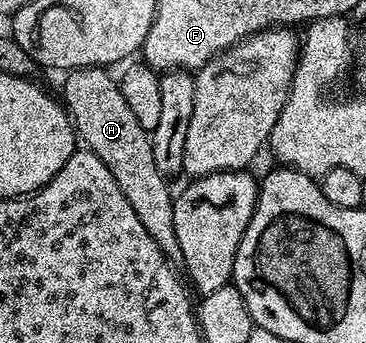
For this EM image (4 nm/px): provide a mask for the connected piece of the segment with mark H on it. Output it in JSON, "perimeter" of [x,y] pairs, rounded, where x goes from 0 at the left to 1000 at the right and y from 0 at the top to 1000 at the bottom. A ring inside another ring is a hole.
{"perimeter":[[[284,195],[205,198],[186,213],[178,233],[178,280],[172,312],[189,329],[208,394],[235,434],[257,443],[303,496],[303,519],[325,531],[325,554],[336,554],[336,577],[358,589],[358,612],[380,624],[380,647],[391,647],[391,671],[423,694],[423,717],[459,752],[475,776],[500,773],[500,729],[489,729],[489,706],[478,694],[475,563],[462,563],[464,528],[423,484],[418,411],[410,388],[380,367],[369,332],[358,332],[358,309],[347,309],[347,286],[336,286],[328,242],[295,222]]]}

